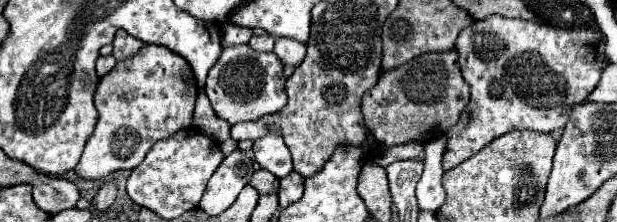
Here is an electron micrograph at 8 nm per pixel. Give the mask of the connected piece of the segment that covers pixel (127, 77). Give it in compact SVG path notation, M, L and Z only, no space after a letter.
M143 45L135 59L117 63L115 69L99 81L95 91L99 121L85 143L75 173L81 179L97 181L113 171L135 169L155 141L167 139L191 125L195 99L197 81L189 63L165 47Z

